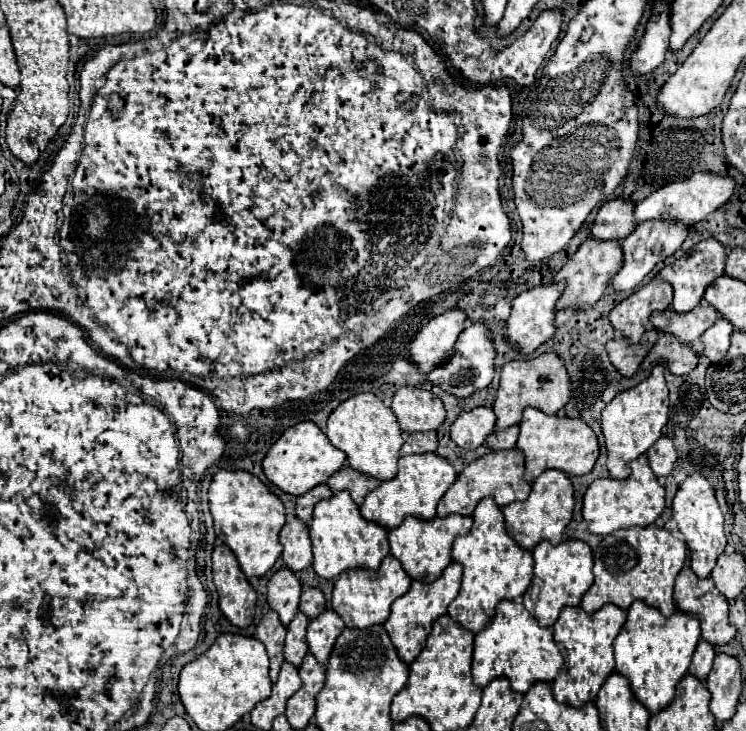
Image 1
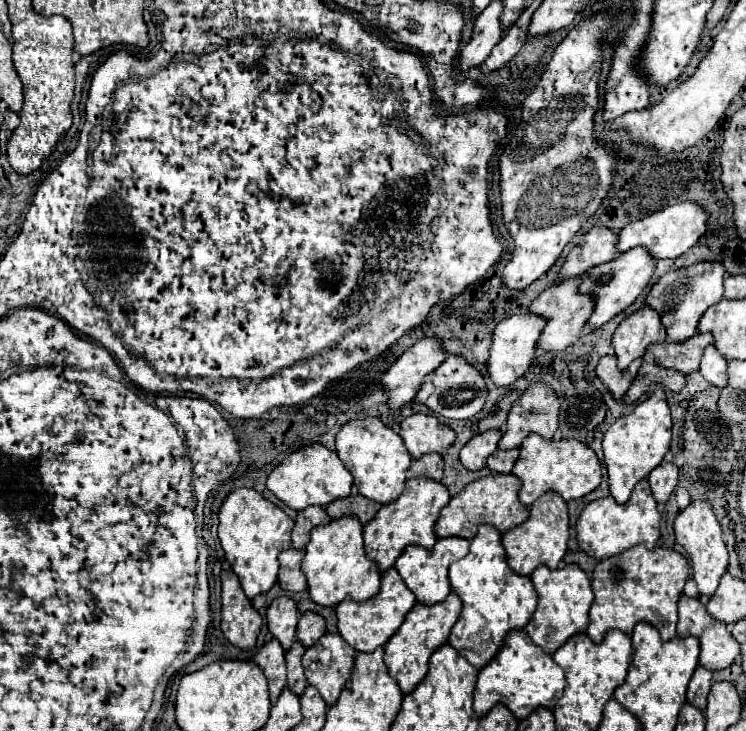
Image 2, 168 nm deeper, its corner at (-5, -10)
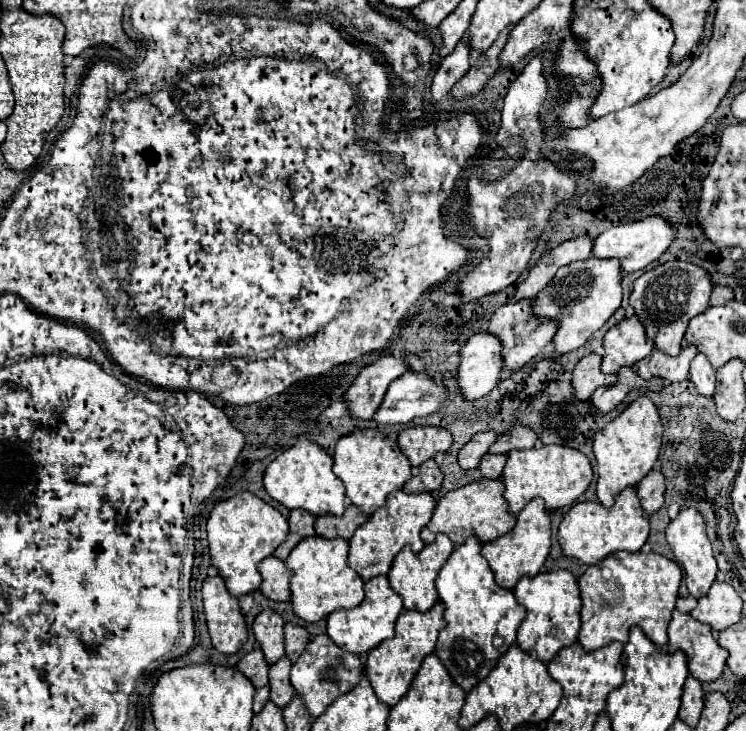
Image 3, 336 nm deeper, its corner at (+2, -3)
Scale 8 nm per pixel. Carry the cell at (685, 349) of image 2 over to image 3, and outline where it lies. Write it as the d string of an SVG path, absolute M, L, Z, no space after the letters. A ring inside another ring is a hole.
M686 345L682 347L682 353L678 357L668 357L662 351L652 351L652 355L648 359L642 359L640 363L636 363L636 373L642 379L652 379L652 377L660 377L668 383L680 383L684 379L688 379L688 365L690 361L696 357L696 347Z

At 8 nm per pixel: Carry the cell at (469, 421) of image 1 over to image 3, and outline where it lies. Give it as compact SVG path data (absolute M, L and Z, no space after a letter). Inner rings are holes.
M486 431L486 433L476 433L458 453L458 463L462 469L476 469L480 459L488 453L490 445L498 439L496 433Z

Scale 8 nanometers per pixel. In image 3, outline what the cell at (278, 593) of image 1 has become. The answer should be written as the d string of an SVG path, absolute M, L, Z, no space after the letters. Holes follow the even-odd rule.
M272 609L262 611L252 625L254 637L260 643L260 649L268 665L274 665L284 655L284 631L282 629L284 629L282 617L274 613Z

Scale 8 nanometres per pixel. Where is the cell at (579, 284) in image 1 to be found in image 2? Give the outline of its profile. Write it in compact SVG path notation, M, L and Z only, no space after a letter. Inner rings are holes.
M587 274L575 276L575 278L567 278L551 288L547 288L531 306L529 310L533 314L545 316L549 322L541 332L541 338L537 342L539 348L543 350L551 350L551 352L559 352L565 350L569 344L577 342L583 328L587 326L587 318L591 316L591 310L595 308L595 294L583 294L579 292L579 282L583 282L583 278L587 278Z

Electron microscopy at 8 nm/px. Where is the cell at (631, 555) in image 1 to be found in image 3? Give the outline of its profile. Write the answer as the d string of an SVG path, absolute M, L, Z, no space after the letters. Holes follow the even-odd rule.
M618 551L598 565L588 567L578 579L582 599L578 643L584 651L596 651L612 641L626 643L630 627L640 627L656 647L664 647L668 643L666 629L674 611L680 581L682 571L678 563L658 553Z

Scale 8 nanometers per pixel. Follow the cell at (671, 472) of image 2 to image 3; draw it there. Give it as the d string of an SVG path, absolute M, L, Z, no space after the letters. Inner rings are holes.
M650 471L650 475L646 475L640 483L638 483L638 499L640 499L640 505L644 509L646 515L652 515L656 513L662 505L664 505L664 475L660 471Z

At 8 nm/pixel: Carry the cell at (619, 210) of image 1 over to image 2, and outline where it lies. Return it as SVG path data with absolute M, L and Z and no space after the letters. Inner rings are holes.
M593 226L587 234L579 238L579 242L567 254L559 280L583 274L589 268L599 266L603 262L611 262L617 256L617 242L619 242L617 232L613 232L607 226Z

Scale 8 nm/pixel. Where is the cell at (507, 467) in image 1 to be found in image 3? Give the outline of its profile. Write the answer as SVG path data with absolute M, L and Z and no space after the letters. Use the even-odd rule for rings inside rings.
M482 479L476 483L464 485L456 491L448 491L436 503L434 515L420 535L422 541L432 543L438 533L444 533L450 537L454 547L460 547L468 537L476 537L480 543L488 543L488 541L494 541L496 537L508 533L514 527L516 517L508 513L508 505L506 505L506 499L502 493L504 493L502 479L494 479L494 481Z

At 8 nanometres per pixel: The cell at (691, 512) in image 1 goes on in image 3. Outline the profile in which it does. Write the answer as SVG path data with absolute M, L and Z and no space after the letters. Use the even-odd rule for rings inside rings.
M684 509L678 513L678 517L666 527L666 541L672 547L672 553L676 557L676 561L684 567L686 573L686 587L690 591L690 595L694 599L700 599L708 593L708 589L712 587L716 573L718 573L718 565L712 553L712 545L706 537L706 523L702 519L702 515L696 509Z

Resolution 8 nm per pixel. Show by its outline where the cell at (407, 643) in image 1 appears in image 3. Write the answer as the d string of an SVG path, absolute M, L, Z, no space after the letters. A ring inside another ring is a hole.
M436 603L430 611L426 613L418 613L418 611L404 611L398 621L396 621L396 635L384 643L380 643L380 647L374 647L368 653L366 659L366 675L368 681L376 693L376 697L386 703L388 707L394 707L408 691L420 663L424 661L424 657L428 657L430 653L434 653L436 641L438 641L438 633L444 629L444 605Z

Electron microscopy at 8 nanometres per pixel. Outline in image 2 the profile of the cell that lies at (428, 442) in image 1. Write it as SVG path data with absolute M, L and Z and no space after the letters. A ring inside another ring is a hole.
M425 454L423 458L411 460L411 466L407 470L407 478L413 478L413 476L427 476L433 480L441 480L443 458L439 454Z

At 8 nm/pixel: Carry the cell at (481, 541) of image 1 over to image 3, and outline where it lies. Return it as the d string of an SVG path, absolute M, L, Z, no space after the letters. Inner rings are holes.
M476 537L456 547L436 579L438 597L446 607L446 627L440 631L434 653L450 677L466 693L470 693L482 679L486 679L492 667L498 663L500 655L504 655L504 651L516 643L516 631L526 615L514 593L496 585L490 565L480 555L480 547L482 545L476 541Z

